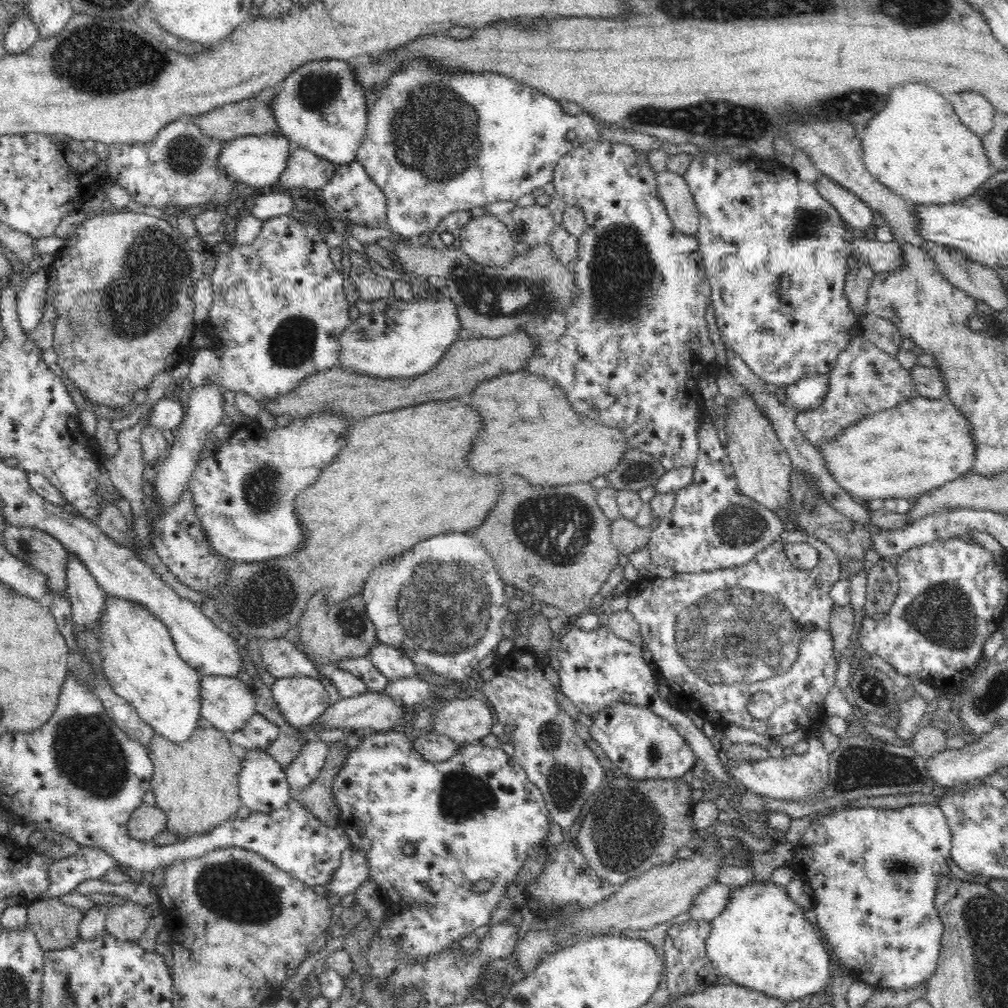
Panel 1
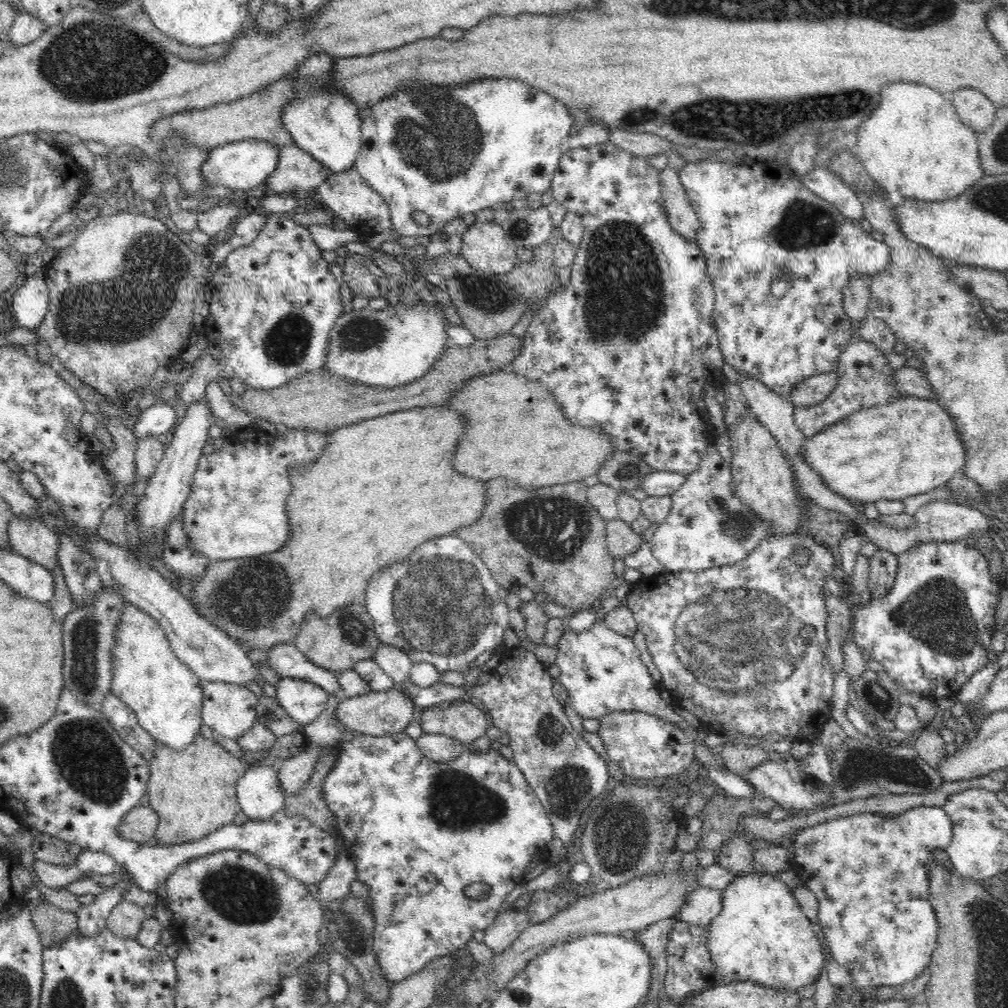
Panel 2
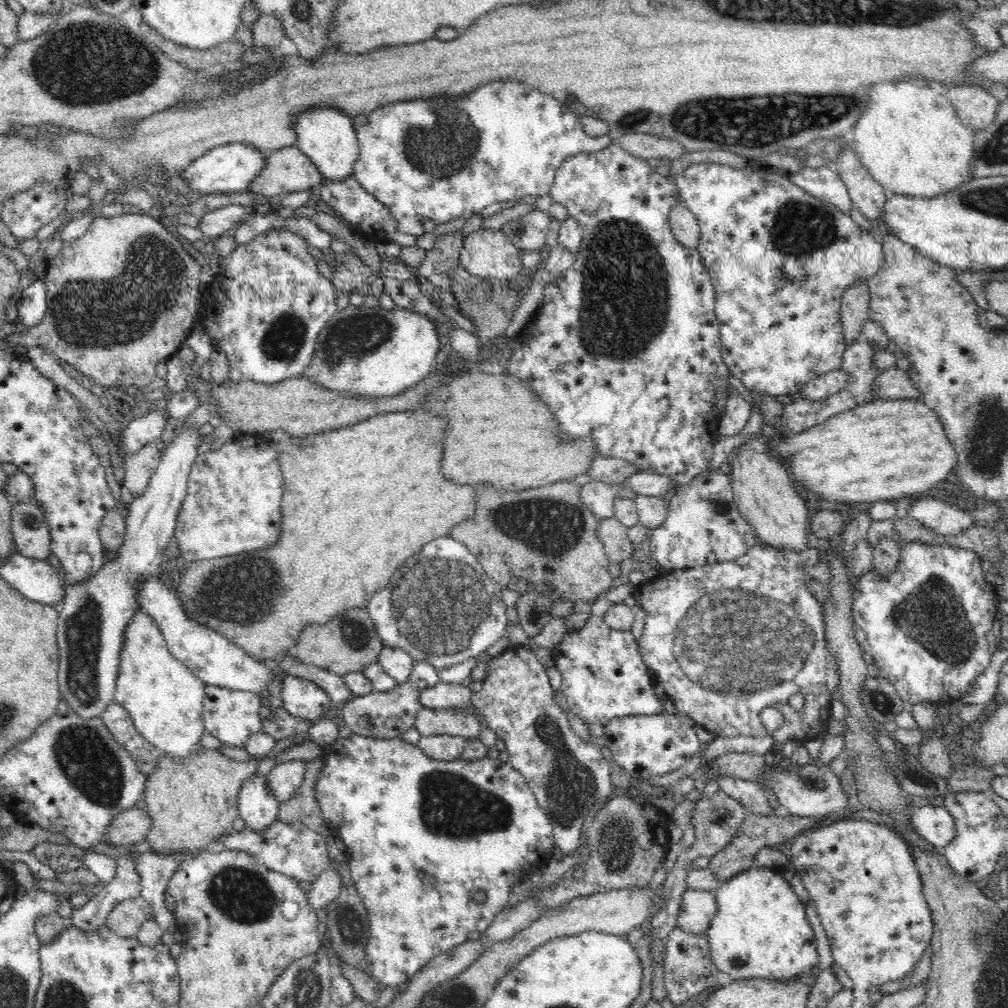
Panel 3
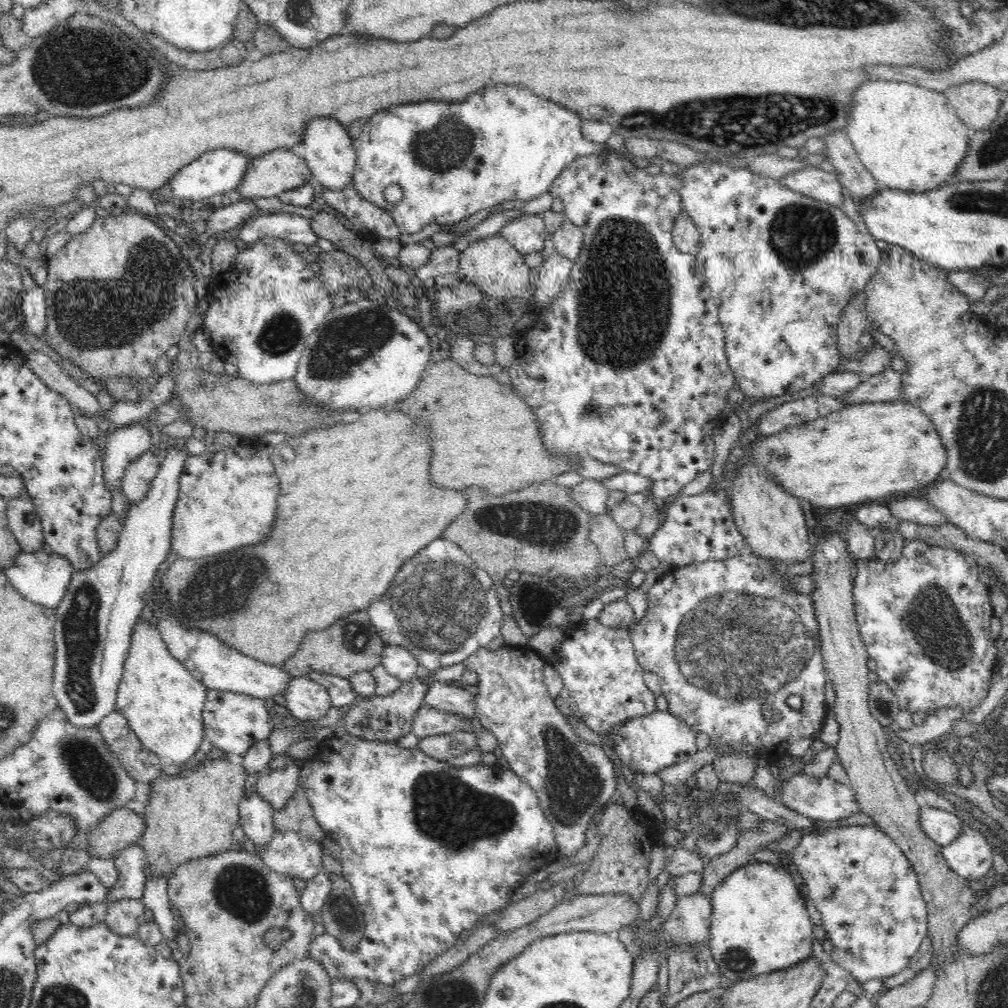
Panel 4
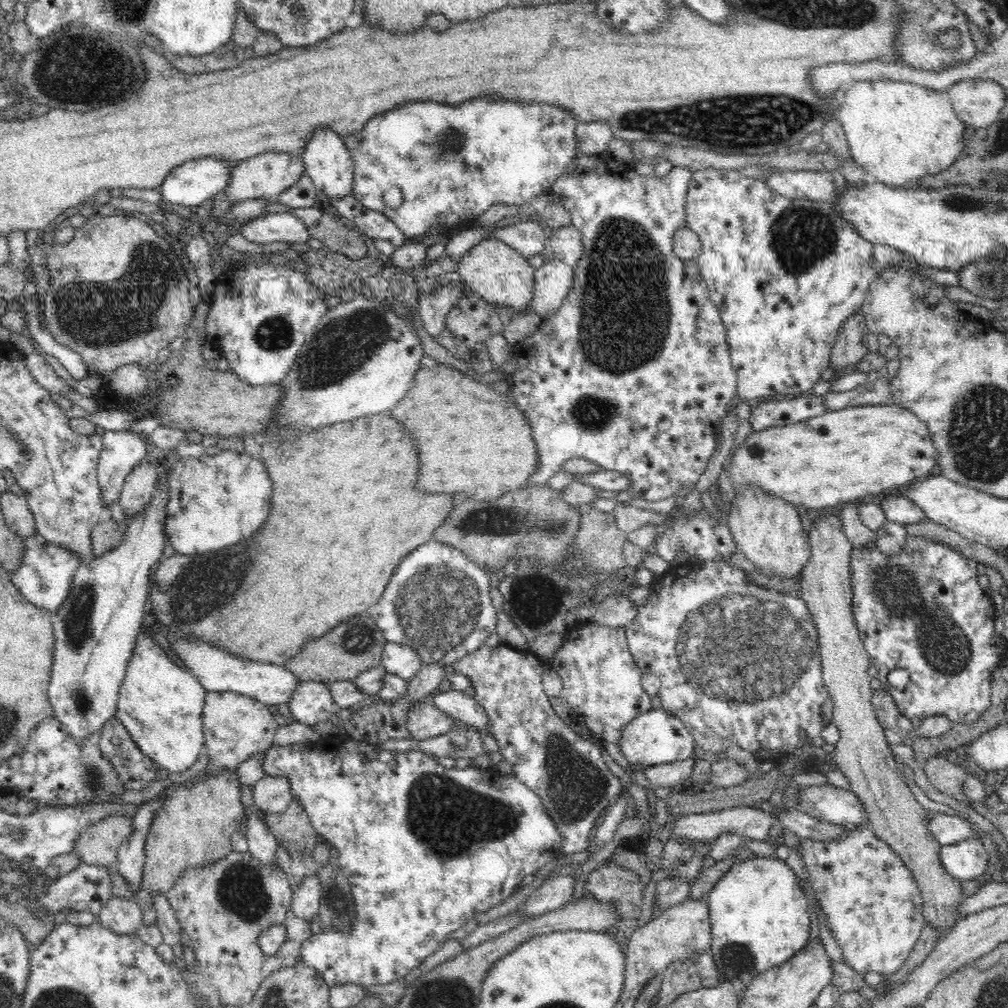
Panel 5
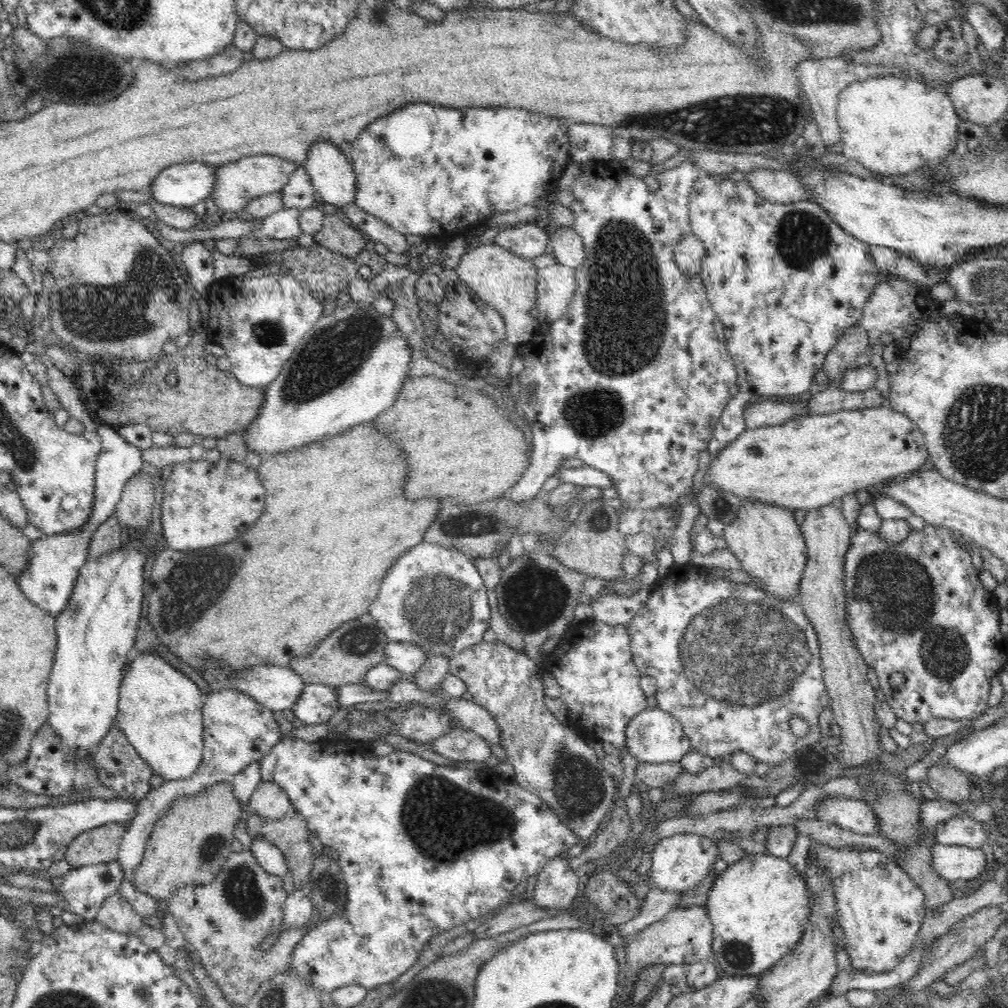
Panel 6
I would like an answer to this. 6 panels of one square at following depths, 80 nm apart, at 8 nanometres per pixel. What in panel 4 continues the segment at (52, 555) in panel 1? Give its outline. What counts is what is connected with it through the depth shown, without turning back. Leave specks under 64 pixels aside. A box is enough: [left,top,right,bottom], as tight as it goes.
[7,496,45,552]

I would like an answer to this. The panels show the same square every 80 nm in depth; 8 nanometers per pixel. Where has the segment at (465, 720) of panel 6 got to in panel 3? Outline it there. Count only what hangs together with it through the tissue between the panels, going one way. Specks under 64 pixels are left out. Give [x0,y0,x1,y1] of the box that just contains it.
[420,682,472,710]

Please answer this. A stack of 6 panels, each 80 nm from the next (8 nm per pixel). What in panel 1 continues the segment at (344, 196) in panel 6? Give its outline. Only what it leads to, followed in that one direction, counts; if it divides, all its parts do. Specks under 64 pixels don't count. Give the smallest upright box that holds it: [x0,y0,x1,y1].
[272,59,368,167]

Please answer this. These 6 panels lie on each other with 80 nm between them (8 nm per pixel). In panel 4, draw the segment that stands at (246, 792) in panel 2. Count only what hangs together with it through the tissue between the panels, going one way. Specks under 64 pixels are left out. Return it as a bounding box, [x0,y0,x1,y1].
[239,793,276,848]

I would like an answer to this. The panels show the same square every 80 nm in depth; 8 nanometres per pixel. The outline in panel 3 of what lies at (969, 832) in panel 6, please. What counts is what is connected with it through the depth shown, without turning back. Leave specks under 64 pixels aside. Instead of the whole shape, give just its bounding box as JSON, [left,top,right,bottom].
[910,804,956,849]

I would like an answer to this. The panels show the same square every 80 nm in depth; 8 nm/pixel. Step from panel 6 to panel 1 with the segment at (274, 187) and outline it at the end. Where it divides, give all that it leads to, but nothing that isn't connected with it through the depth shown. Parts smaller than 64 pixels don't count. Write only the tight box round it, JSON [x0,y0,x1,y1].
[276,147,337,190]

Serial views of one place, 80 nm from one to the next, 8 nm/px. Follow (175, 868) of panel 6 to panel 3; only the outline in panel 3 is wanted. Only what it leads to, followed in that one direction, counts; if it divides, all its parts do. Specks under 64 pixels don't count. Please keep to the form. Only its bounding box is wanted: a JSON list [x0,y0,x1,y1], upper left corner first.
[145,743,259,856]

